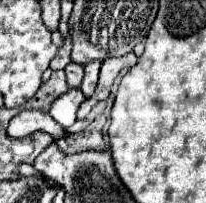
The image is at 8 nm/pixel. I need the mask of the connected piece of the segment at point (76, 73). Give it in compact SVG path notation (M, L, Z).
M68 63L66 65L66 81L70 87L78 87L84 79L84 65L78 65L78 63Z

